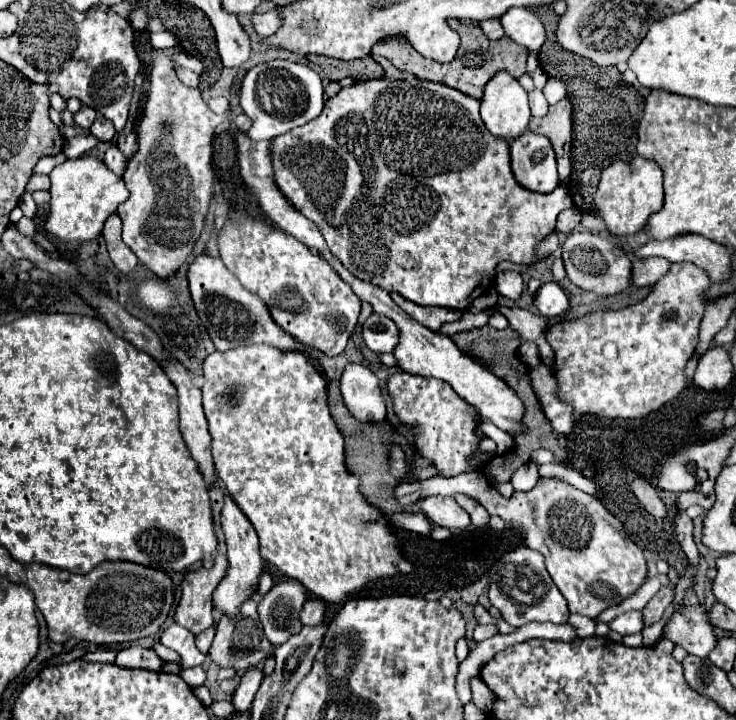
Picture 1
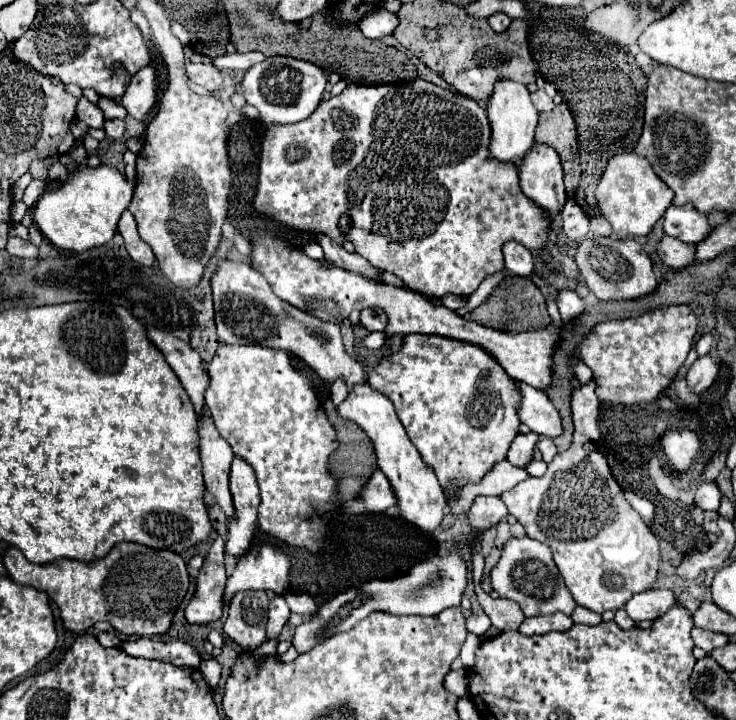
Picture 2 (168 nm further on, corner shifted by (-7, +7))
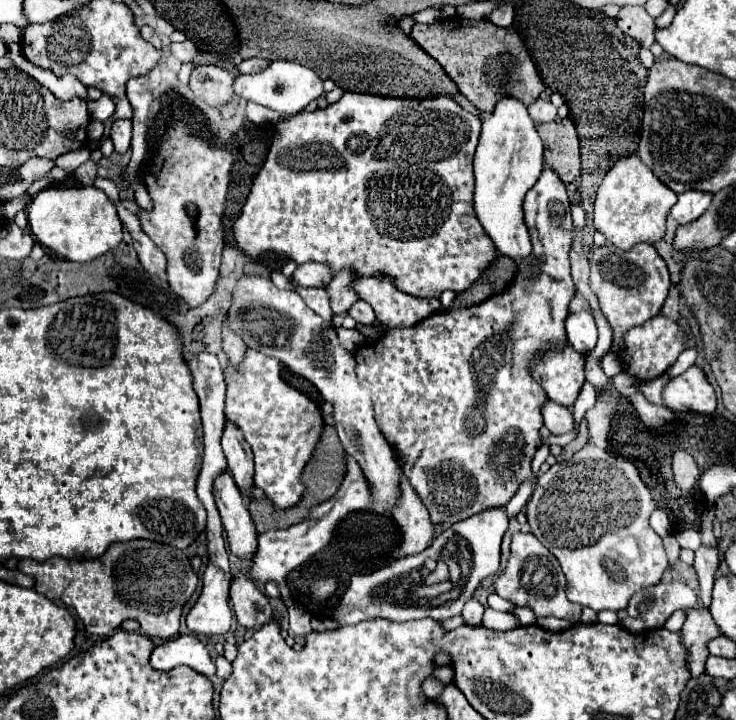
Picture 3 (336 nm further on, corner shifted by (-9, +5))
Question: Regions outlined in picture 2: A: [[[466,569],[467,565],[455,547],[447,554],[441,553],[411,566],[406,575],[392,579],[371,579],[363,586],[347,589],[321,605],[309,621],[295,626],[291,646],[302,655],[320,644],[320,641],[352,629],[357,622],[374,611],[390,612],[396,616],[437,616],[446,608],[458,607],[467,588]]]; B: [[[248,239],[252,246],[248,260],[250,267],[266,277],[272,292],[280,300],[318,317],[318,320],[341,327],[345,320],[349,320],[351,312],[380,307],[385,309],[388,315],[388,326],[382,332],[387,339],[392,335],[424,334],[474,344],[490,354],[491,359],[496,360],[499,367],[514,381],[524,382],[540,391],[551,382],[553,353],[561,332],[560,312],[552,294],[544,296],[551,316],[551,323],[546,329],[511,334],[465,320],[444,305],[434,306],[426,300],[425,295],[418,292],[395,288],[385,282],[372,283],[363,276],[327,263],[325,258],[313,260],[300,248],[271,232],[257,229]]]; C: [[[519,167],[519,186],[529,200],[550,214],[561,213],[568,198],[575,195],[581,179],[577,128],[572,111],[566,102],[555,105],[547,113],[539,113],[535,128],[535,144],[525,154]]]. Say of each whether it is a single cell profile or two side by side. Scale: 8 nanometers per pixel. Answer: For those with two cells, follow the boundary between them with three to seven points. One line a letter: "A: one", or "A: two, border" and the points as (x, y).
A: one
B: one
C: two, border (535, 143), (547, 143), (559, 157), (564, 177), (564, 190), (568, 197)

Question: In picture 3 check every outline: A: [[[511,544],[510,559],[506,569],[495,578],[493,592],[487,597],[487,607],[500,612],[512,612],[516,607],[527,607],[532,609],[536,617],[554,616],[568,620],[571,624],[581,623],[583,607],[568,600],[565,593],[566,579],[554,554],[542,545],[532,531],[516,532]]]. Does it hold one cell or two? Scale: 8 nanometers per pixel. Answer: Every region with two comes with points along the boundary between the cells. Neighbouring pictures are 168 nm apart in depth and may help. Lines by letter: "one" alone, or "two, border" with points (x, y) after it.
A: two, border (493, 591), (505, 599), (517, 606)

